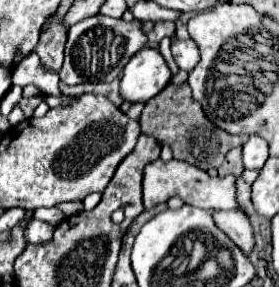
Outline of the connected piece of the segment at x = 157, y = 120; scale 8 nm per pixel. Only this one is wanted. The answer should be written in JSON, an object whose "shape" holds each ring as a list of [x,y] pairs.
{"shape":[[[170,83],[168,87],[162,89],[162,93],[150,99],[140,115],[140,127],[142,127],[142,133],[152,135],[162,145],[170,145],[176,159],[186,159],[190,165],[196,165],[204,171],[220,167],[226,153],[232,147],[242,147],[248,141],[248,135],[230,135],[222,131],[220,127],[216,127],[214,123],[210,123],[200,103],[194,101],[188,83],[184,85]]]}

